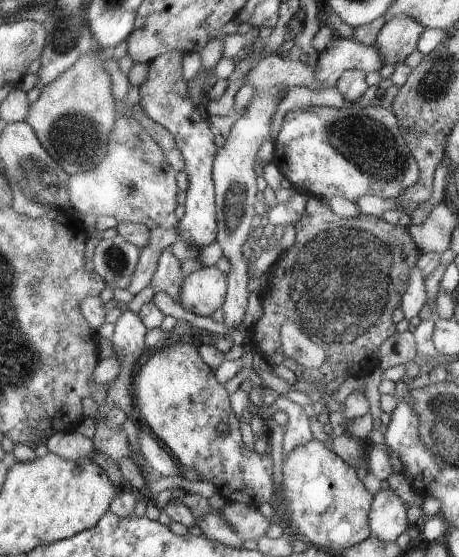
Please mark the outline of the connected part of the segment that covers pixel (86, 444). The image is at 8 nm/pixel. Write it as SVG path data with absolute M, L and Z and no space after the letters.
M75 430L56 431L45 442L52 454L69 461L83 460L94 453L92 438L85 437Z

